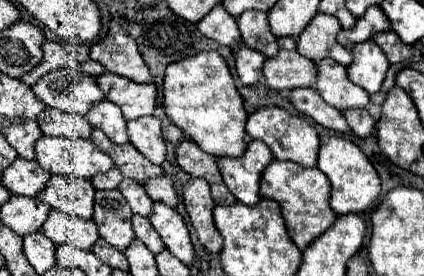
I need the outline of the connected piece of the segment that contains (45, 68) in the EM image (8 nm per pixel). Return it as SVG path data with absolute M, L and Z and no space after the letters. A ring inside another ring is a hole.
M45 41L43 43L43 59L41 63L25 73L25 77L21 77L21 81L25 85L33 85L35 81L39 81L45 73L53 71L53 69L61 69L61 67L77 67L85 73L89 73L91 77L97 77L105 71L105 67L97 61L93 61L89 57L89 47L81 45L81 43L55 43L55 41Z

